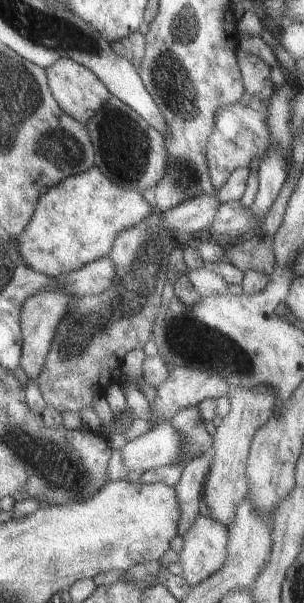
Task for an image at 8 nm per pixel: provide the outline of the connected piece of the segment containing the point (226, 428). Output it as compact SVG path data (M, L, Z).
M230 386L224 395L230 398L228 413L210 424L211 466L203 485L202 499L210 510L210 517L225 525L231 524L236 506L247 495L245 474L249 445L256 430L271 416L274 394L269 388L239 388Z

